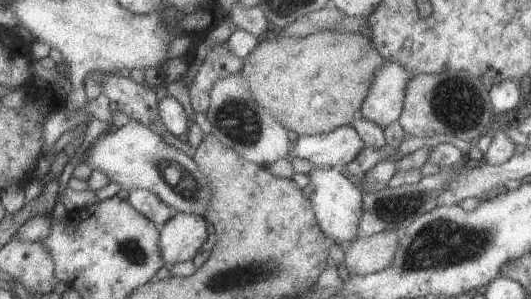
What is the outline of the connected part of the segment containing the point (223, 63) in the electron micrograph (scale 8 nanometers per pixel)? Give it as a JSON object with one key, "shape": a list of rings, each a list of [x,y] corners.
{"shape":[[[221,43],[207,53],[193,79],[189,80],[189,98],[194,112],[205,113],[208,108],[208,93],[218,79],[242,69],[244,60],[236,58]]]}

